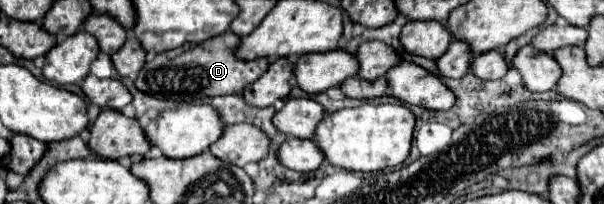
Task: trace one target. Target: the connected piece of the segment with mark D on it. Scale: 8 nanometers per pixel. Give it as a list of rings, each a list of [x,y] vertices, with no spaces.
[[[228,30],[226,34],[220,34],[218,38],[210,38],[208,42],[190,46],[186,50],[184,46],[180,46],[178,50],[166,50],[162,54],[156,54],[152,62],[144,64],[134,84],[138,90],[146,94],[152,94],[162,100],[174,100],[178,104],[242,92],[250,82],[258,80],[268,70],[268,60],[256,58],[250,62],[242,62],[234,54],[234,50],[238,48],[238,42],[240,42],[240,36]]]

